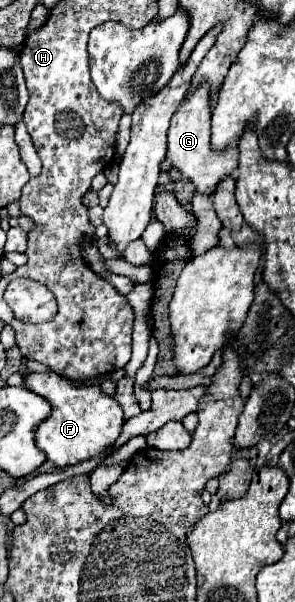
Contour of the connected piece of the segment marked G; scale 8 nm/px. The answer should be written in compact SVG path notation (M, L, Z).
M202 84L188 100L180 104L176 114L172 116L170 130L168 130L168 154L160 165L161 171L178 170L186 180L196 186L196 192L212 196L216 186L226 178L232 176L238 166L238 152L226 152L224 156L216 156L210 150L210 92L208 84Z

